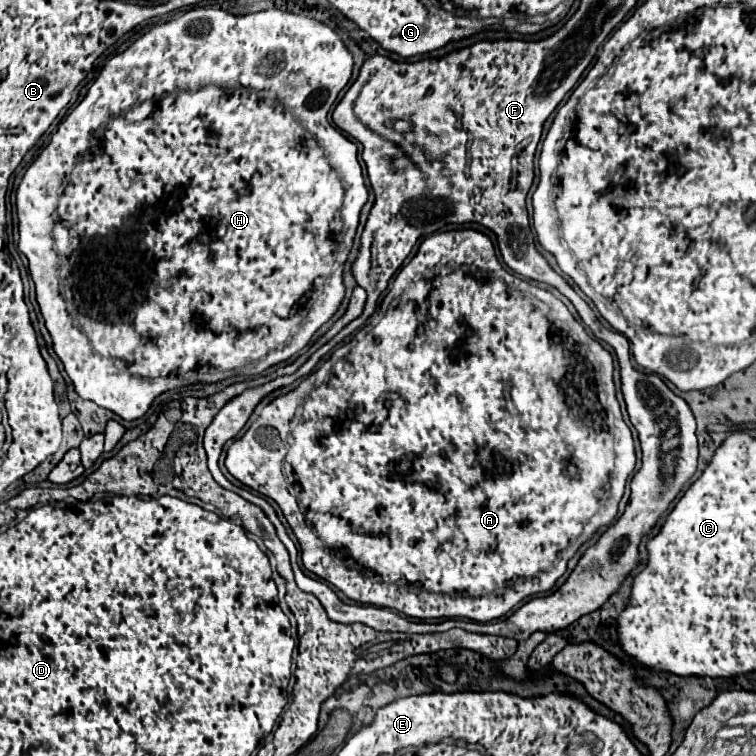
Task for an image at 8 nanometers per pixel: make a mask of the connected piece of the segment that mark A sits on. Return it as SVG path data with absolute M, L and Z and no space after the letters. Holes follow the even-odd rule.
M450 230L450 232L438 232L438 234L432 234L428 236L420 248L418 248L418 254L398 272L396 280L394 280L394 286L392 290L388 292L388 296L384 298L384 304L382 308L388 308L378 322L372 322L372 330L370 326L360 330L348 344L340 346L334 350L334 354L330 356L330 360L326 360L322 364L322 368L318 368L314 374L310 374L308 378L302 380L302 384L284 394L284 396L278 396L276 400L272 400L260 414L258 420L252 422L252 426L248 428L248 432L236 440L230 448L228 448L228 456L226 456L226 468L228 472L240 480L244 486L260 492L262 496L268 496L272 498L286 522L290 524L294 536L298 538L298 544L302 548L302 562L304 562L304 568L314 572L316 576L320 576L322 580L326 580L328 584L336 586L338 590L342 590L348 598L356 600L356 602L362 602L362 604L372 604L372 606L384 606L384 608L390 608L394 612L400 612L404 616L410 616L410 618L420 618L420 620L436 620L436 618L466 618L466 620L476 620L476 622L490 622L494 618L500 618L504 614L508 614L516 604L520 604L522 600L534 596L534 594L540 594L540 592L546 592L550 590L556 580L566 572L566 562L576 554L576 550L602 526L608 526L614 522L614 516L616 516L616 510L618 510L618 502L624 494L624 484L626 484L626 478L628 474L634 470L634 464L636 464L636 456L634 456L634 442L632 442L631 431L628 430L628 426L624 424L622 420L622 414L620 414L620 406L616 402L616 394L614 394L614 380L612 380L612 372L614 372L614 362L612 362L612 356L574 320L574 316L568 312L568 308L556 298L552 296L548 290L542 290L538 286L532 286L524 280L520 280L516 274L510 274L502 268L502 264L498 262L496 258L496 252L494 252L494 246L490 242L490 238L482 232L476 232L476 230ZM310 394L310 400L312 400L312 408L304 408L306 404L306 398Z

